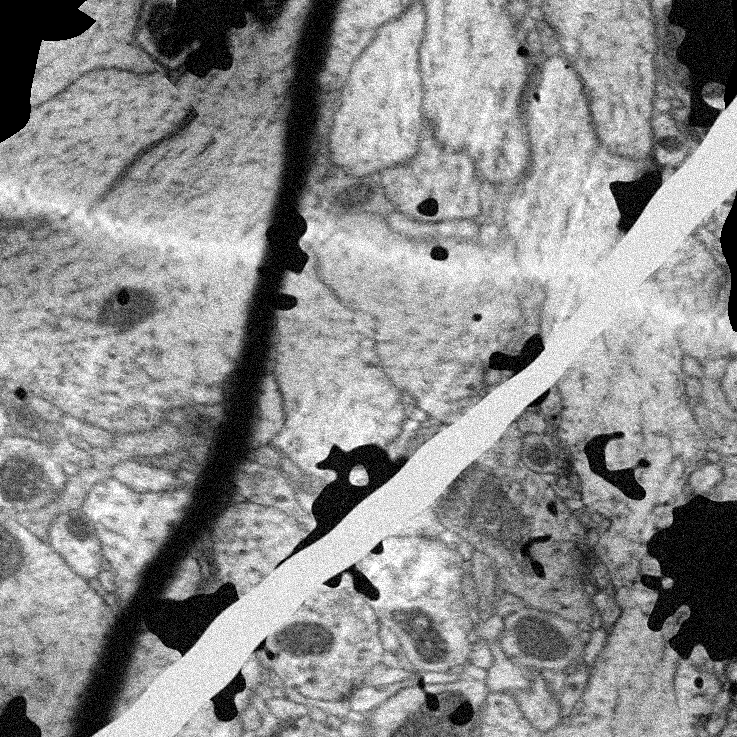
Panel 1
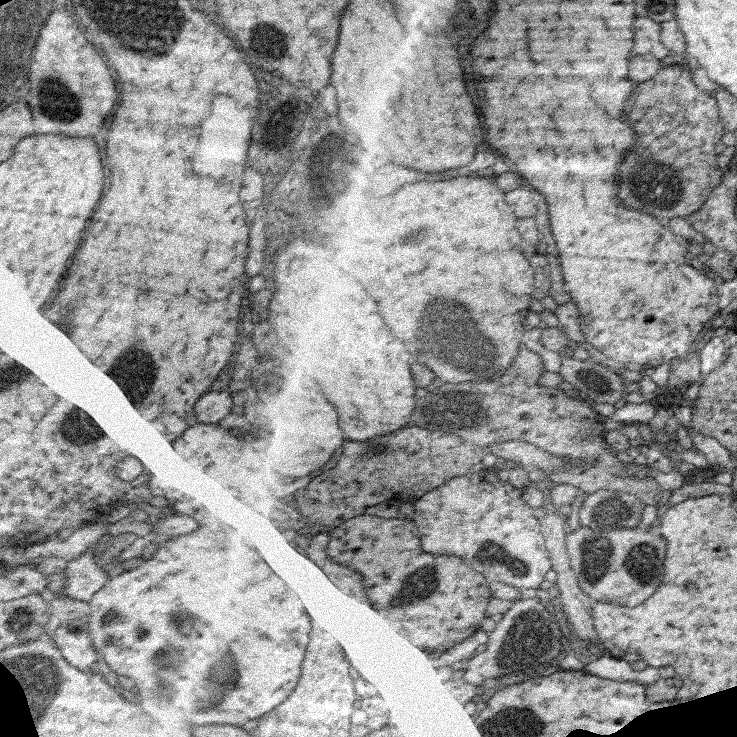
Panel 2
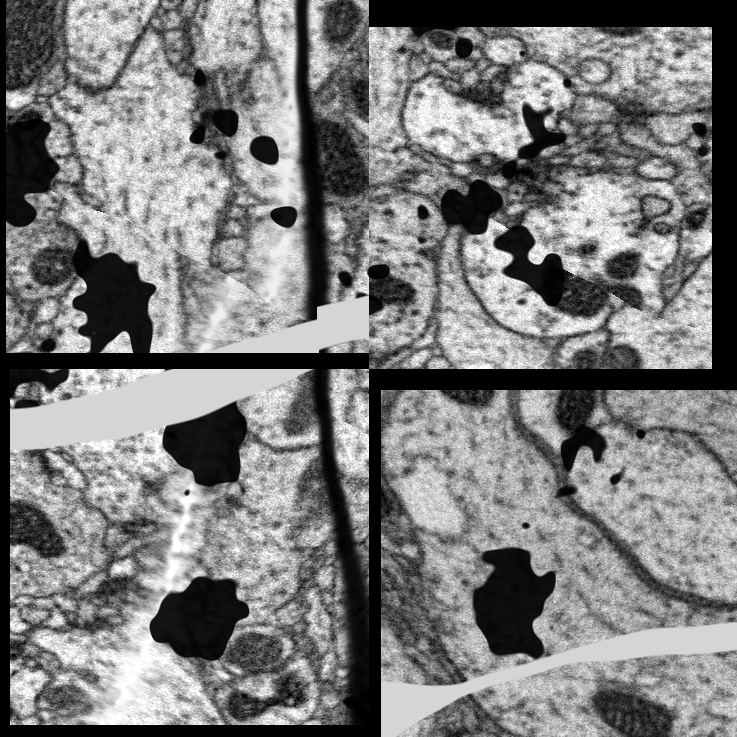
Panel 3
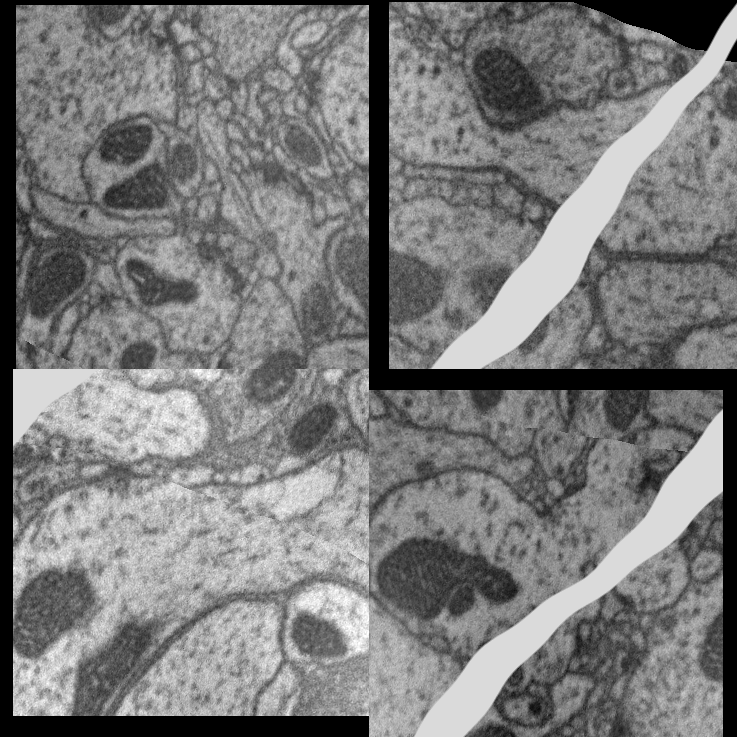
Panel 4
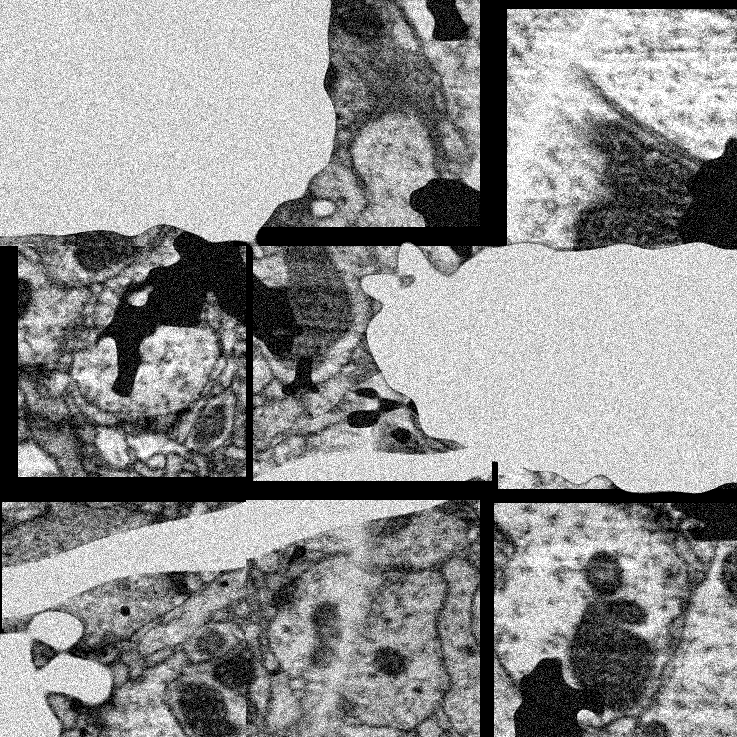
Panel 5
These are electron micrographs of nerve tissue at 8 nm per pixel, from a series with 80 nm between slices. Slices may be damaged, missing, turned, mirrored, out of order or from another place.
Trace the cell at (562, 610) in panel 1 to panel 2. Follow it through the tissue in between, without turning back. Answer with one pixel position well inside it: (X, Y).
(511, 407)

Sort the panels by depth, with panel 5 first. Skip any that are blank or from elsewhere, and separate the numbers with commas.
5, 4, 2, 3, 1

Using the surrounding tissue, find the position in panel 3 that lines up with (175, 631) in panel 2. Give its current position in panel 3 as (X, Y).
(608, 242)

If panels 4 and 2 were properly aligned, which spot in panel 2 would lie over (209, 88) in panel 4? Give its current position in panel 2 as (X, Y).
(678, 468)

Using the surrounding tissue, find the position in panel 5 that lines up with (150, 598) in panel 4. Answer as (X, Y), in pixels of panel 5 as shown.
(596, 156)

